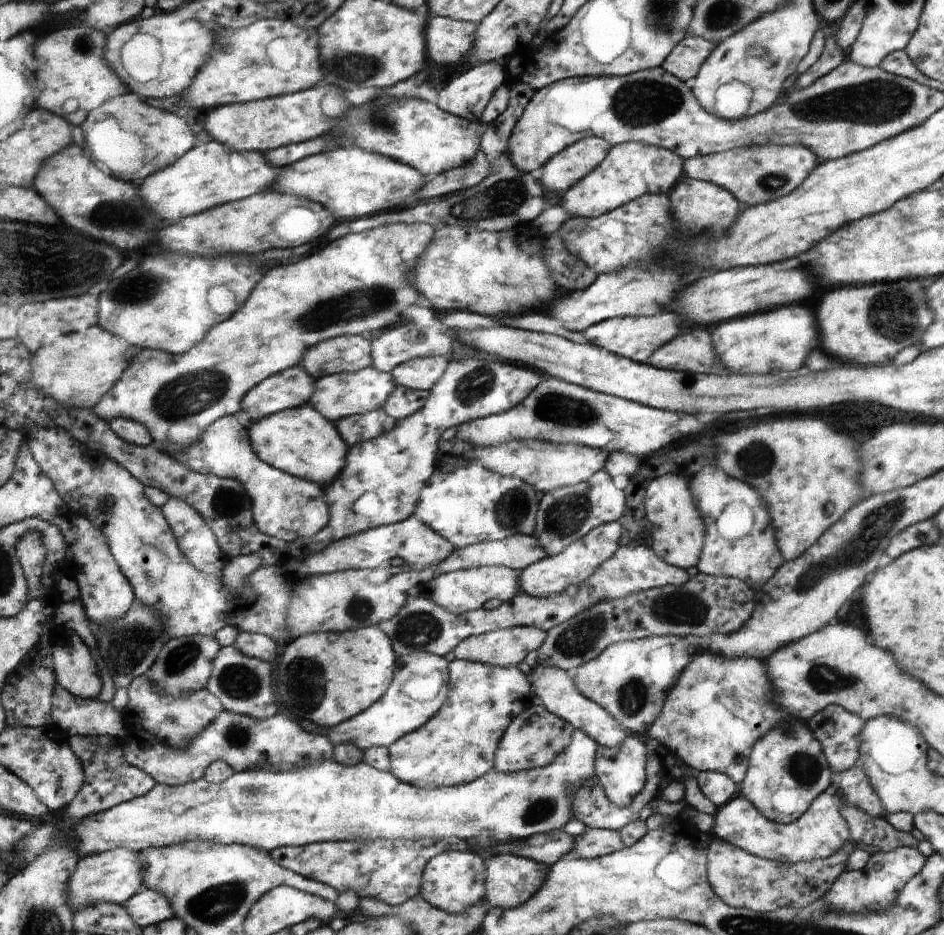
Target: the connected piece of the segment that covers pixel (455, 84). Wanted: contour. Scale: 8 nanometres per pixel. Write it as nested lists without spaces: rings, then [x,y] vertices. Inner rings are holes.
[[[495,61],[472,66],[442,88],[436,105],[453,116],[481,123],[484,110],[506,78],[504,66]]]

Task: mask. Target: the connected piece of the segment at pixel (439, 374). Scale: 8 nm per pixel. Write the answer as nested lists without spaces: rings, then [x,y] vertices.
[[[419,357],[400,364],[389,374],[397,386],[429,392],[444,376],[448,364],[446,357]]]

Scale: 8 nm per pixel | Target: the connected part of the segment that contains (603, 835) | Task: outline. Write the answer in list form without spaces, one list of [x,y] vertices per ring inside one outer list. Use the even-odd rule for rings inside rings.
[[[587,828],[582,837],[576,838],[575,848],[572,855],[582,859],[598,859],[623,850],[625,845],[622,840],[622,831],[612,831],[609,829]]]

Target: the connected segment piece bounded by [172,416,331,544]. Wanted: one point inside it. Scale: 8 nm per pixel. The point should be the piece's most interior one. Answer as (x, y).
(286, 507)

